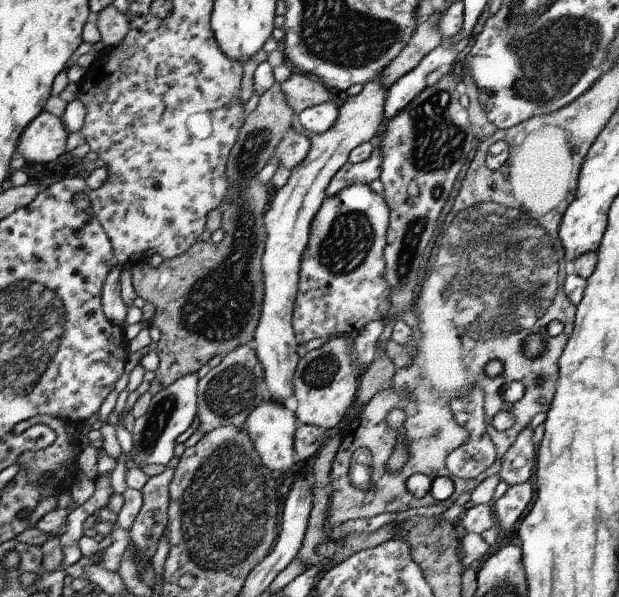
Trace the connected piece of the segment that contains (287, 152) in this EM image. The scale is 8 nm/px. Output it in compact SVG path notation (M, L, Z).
M292 130L285 134L279 145L274 149L272 158L279 160L279 170L293 171L309 154L311 142L305 134Z

